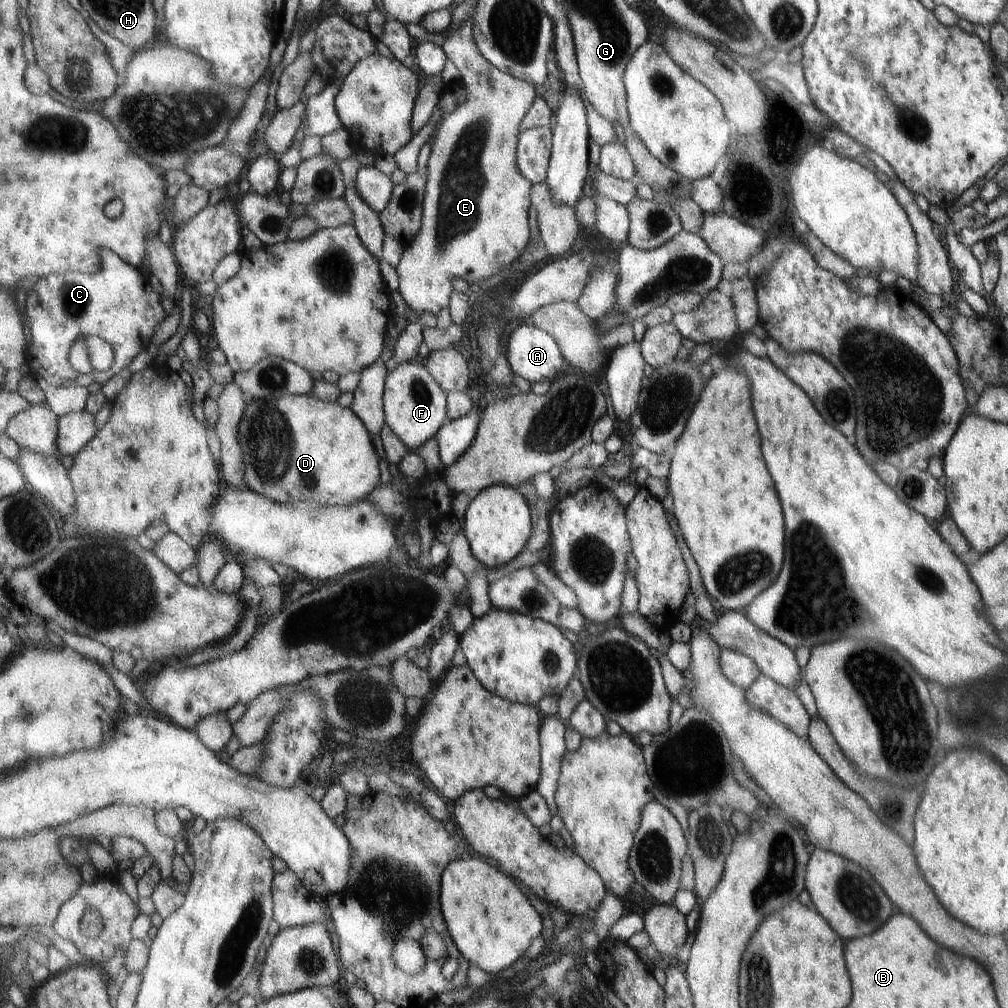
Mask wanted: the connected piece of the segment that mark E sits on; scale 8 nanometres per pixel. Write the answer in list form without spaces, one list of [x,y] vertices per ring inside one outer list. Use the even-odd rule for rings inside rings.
[[[477,4],[470,10],[465,22],[462,22],[458,27],[449,30],[447,38],[441,44],[443,51],[447,54],[451,63],[458,68],[461,74],[461,81],[467,92],[469,92],[469,100],[467,104],[463,104],[461,108],[457,108],[457,111],[444,115],[441,117],[436,129],[432,134],[433,140],[431,140],[431,151],[430,159],[428,160],[428,188],[425,192],[424,201],[424,217],[423,224],[421,228],[420,235],[417,236],[416,240],[407,247],[405,254],[399,266],[397,266],[397,272],[399,272],[400,277],[400,288],[399,293],[406,304],[414,311],[417,315],[420,314],[431,314],[431,316],[439,316],[443,308],[448,308],[450,301],[453,297],[453,280],[455,278],[460,278],[461,281],[466,281],[473,288],[478,282],[484,282],[487,278],[511,268],[511,266],[519,260],[519,256],[525,253],[525,248],[529,244],[529,208],[532,205],[532,185],[525,176],[522,176],[517,168],[517,144],[520,144],[520,131],[521,122],[528,116],[529,110],[535,104],[537,100],[537,94],[535,94],[535,88],[528,84],[527,81],[520,80],[511,74],[501,72],[499,68],[496,68],[481,54],[480,49],[477,47],[477,42],[475,41],[475,10],[477,10]]]

